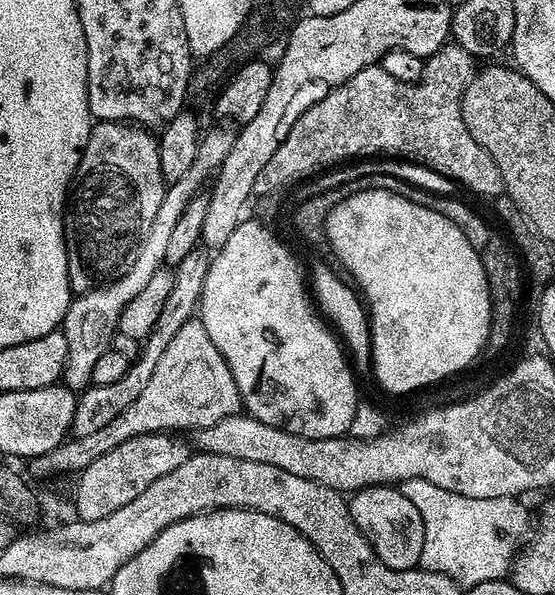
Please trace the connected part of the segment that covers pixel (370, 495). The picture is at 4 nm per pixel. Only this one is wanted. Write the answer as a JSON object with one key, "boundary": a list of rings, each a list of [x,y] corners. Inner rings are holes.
{"boundary":[[[370,486],[366,490],[355,491],[348,502],[348,511],[354,524],[358,524],[358,532],[366,536],[382,564],[386,564],[391,570],[414,570],[420,566],[424,525],[418,508],[410,504],[403,489]]]}

